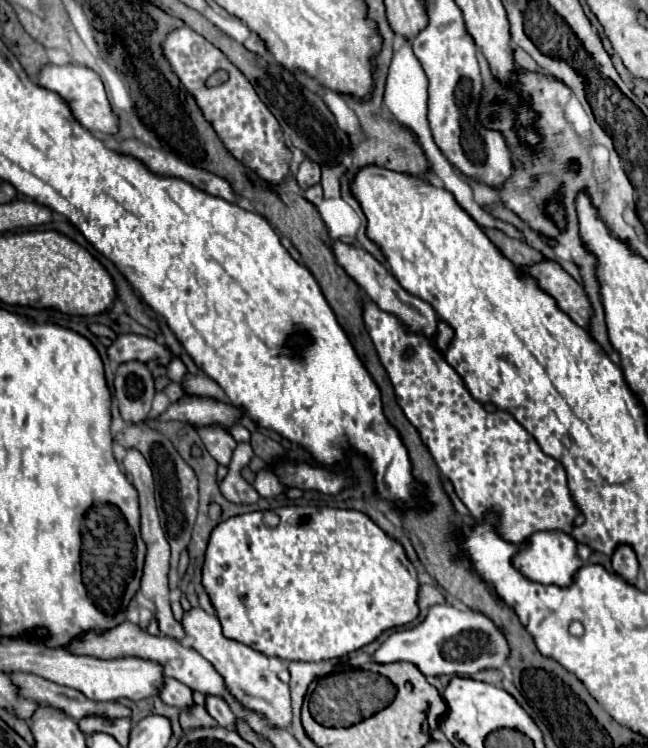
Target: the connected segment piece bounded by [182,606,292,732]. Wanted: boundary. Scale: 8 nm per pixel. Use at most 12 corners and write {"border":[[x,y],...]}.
{"border":[[200,606],[182,616],[190,646],[268,726],[292,732],[290,688],[268,656],[222,634]]}

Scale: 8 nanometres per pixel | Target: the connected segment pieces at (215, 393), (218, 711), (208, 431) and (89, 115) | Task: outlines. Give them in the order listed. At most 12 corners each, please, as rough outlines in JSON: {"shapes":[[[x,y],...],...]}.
{"shapes":[[[188,374],[184,388],[188,394],[228,400],[212,378]],[[206,694],[206,706],[220,726],[234,730],[232,708],[224,698]],[[218,426],[198,428],[212,458],[228,466],[236,440]],[[46,64],[38,84],[84,128],[118,132],[104,84],[86,66]]]}

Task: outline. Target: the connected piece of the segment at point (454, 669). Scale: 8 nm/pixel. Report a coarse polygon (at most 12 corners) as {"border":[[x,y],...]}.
{"border":[[432,606],[376,662],[424,676],[502,670],[510,646],[484,614]]}

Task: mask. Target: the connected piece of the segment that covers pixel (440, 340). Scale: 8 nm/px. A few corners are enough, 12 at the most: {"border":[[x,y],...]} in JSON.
{"border":[[444,320],[436,330],[436,346],[446,352],[454,330]]}

